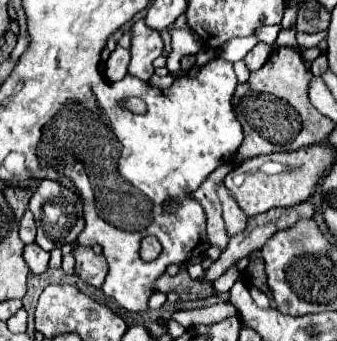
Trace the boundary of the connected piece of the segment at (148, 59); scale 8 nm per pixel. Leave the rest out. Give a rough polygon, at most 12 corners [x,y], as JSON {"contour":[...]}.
{"contour":[[144,19],[132,27],[130,75],[148,81],[162,55],[158,31]]}

